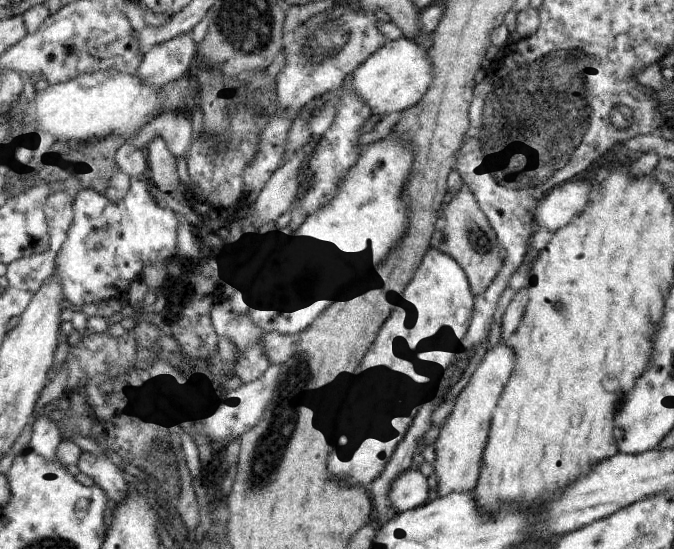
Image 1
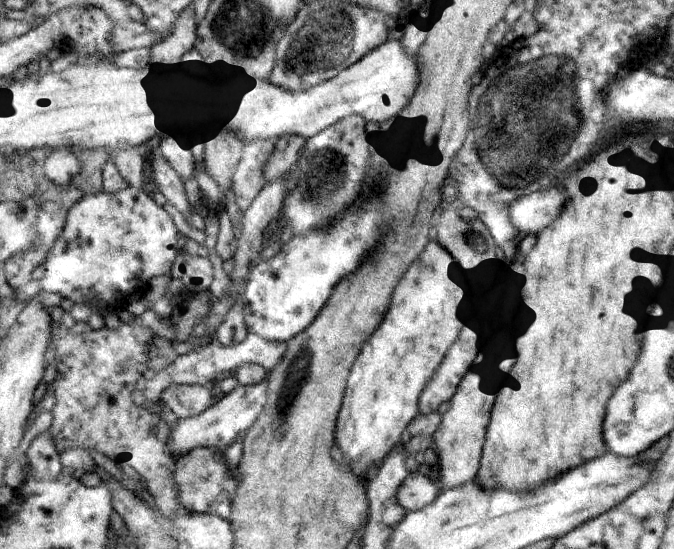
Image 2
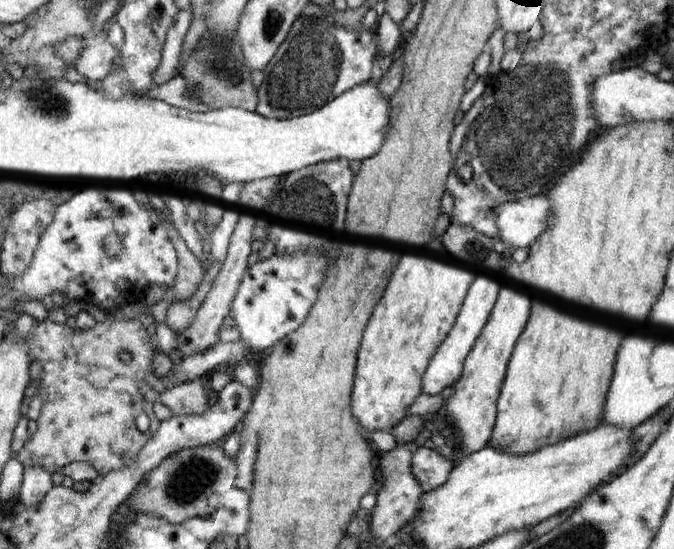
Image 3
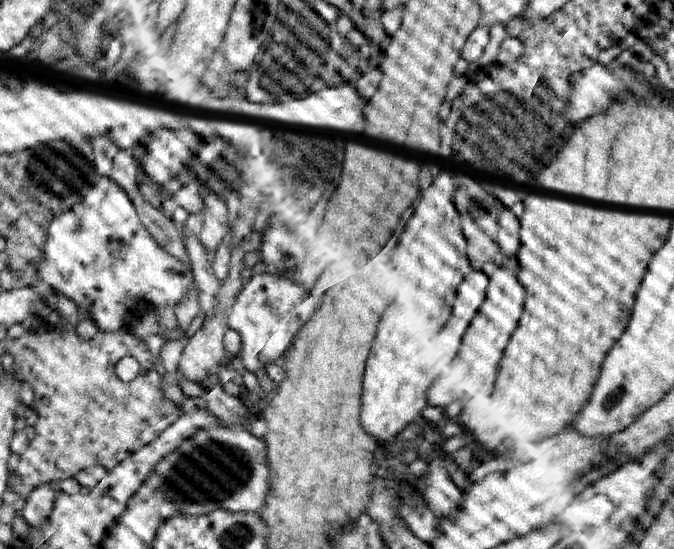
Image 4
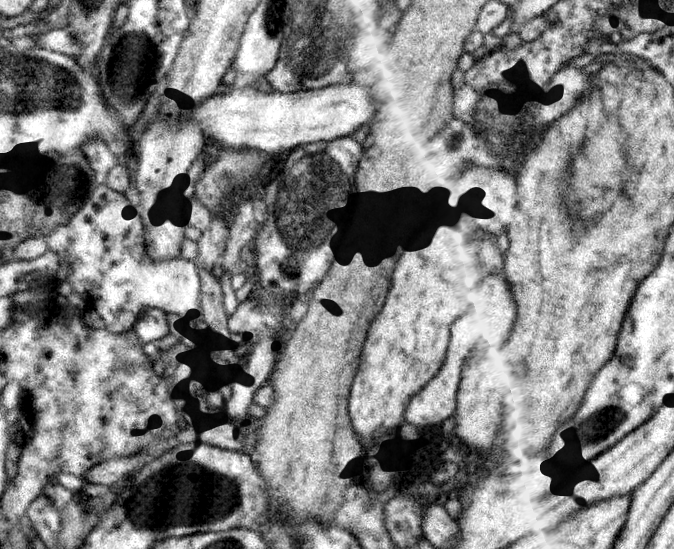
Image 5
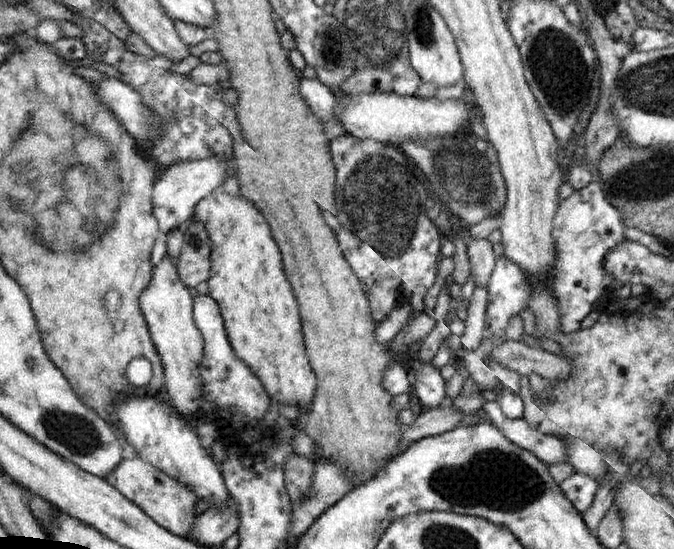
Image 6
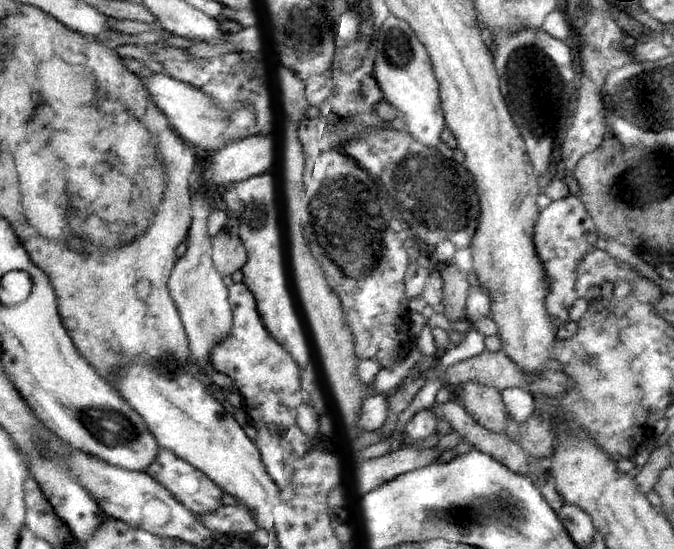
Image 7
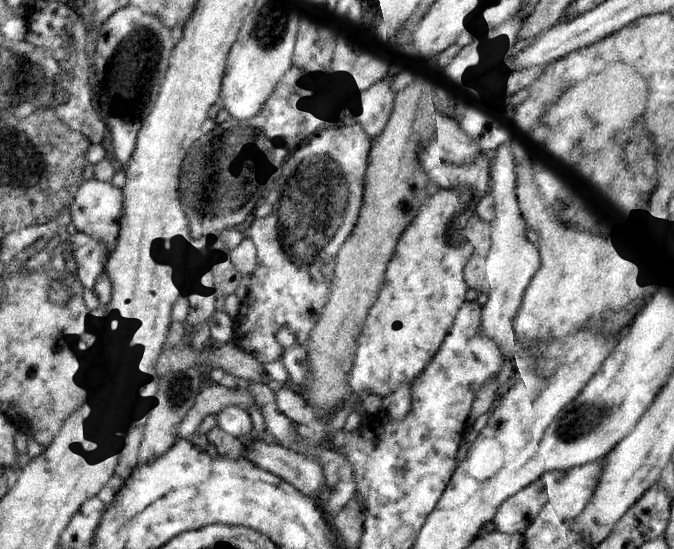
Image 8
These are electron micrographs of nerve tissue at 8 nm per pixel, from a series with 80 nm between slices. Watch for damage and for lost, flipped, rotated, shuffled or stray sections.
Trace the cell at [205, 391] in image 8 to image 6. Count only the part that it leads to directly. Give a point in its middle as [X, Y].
[550, 451]

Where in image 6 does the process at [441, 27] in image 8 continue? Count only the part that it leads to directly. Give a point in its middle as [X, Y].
[182, 2]

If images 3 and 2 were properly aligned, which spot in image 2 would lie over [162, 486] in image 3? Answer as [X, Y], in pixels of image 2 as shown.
[168, 482]

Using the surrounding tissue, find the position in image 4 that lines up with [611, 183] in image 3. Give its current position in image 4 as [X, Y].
[606, 176]

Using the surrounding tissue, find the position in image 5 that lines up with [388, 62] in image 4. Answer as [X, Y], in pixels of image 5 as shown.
[404, 32]

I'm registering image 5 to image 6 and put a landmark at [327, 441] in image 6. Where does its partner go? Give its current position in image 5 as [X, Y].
[339, 458]

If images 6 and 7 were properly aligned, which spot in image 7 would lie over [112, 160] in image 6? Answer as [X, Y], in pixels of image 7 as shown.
[142, 148]

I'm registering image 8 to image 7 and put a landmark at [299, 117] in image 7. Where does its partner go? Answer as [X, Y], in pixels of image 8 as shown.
[370, 121]

